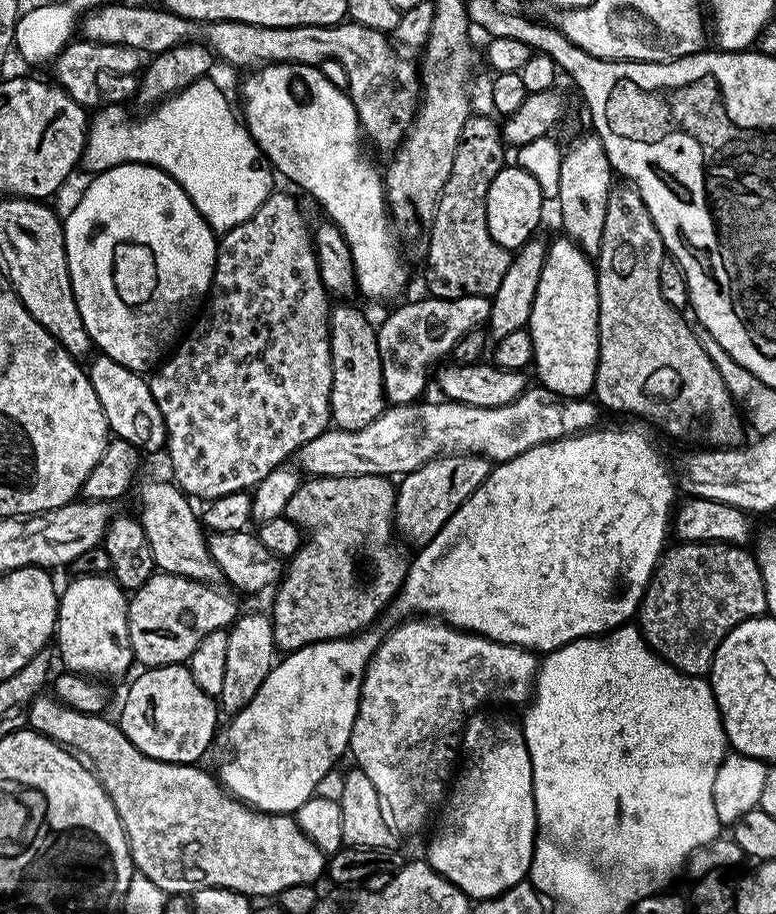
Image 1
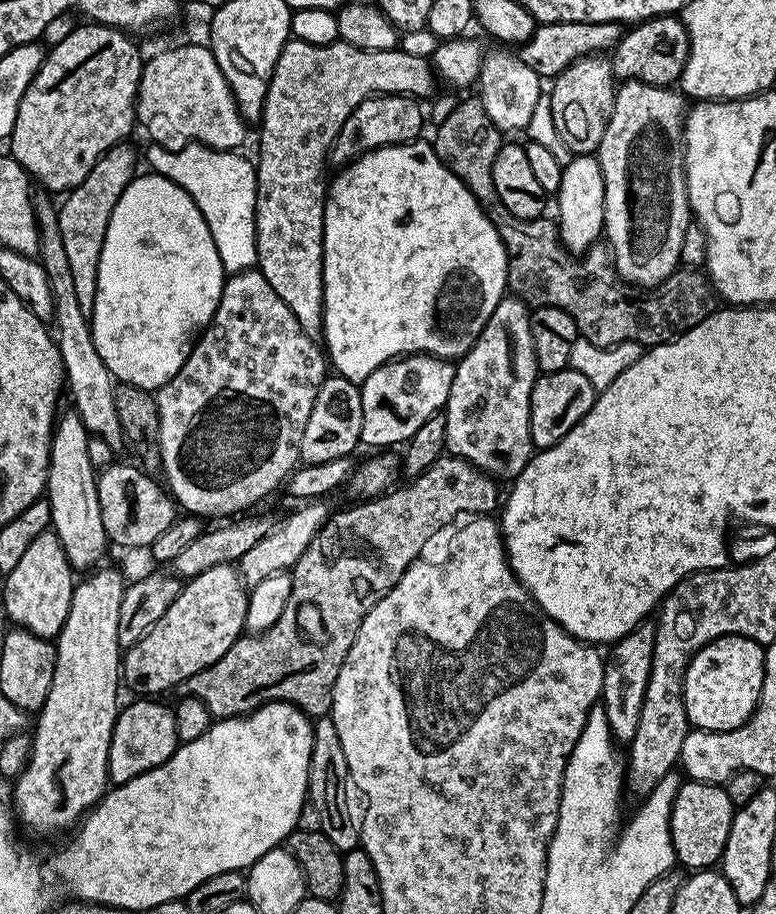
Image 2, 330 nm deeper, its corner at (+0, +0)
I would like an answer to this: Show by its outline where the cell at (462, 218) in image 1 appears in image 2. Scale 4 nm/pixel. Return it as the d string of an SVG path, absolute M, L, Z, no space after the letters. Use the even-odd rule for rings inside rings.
M479 98L464 100L461 104L454 105L449 110L448 117L437 126L436 140L434 139L438 158L467 186L470 194L474 194L474 198L498 230L508 255L507 291L516 299L523 300L532 308L554 306L558 310L566 310L566 314L574 318L581 337L594 342L594 346L603 348L612 348L615 344L621 344L627 340L645 346L665 344L667 340L675 340L683 332L689 332L691 328L698 326L698 322L702 322L707 316L717 311L718 293L703 271L680 266L666 277L664 283L657 284L655 288L638 288L635 284L628 284L621 278L616 269L616 263L612 260L611 251L607 247L593 246L579 256L564 247L555 219L514 218L514 214L510 214L510 210L502 206L502 198L498 198L498 190L494 190L494 158L498 158L501 143L501 129L496 127L490 114L486 114L486 106L482 106Z

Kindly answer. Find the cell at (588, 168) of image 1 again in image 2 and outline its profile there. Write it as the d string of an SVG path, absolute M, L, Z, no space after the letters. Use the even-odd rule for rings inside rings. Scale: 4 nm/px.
M603 55L582 56L570 67L560 72L551 81L552 113L554 126L566 142L566 146L574 154L592 154L602 142L602 134L606 134L608 119L616 101L618 81L612 75L612 61Z

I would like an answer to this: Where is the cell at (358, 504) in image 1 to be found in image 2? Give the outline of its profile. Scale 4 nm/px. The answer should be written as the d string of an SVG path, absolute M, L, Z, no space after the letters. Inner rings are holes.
M451 454L438 457L420 476L402 484L382 496L356 502L353 508L333 511L327 522L314 534L310 546L306 546L302 558L298 558L296 565L290 569L290 602L286 602L282 618L278 618L270 630L241 635L234 646L230 646L230 650L218 658L216 664L206 666L206 670L185 680L183 691L201 700L214 718L222 720L250 713L272 700L284 700L302 709L310 718L327 717L332 710L332 687L338 678L338 670L342 662L346 662L346 654L350 646L354 646L358 626L362 626L369 610L386 598L386 594L390 594L408 567L421 559L423 552L420 551L451 520L459 521L465 514L486 516L495 513L502 500L501 485L493 477L475 468L469 460Z

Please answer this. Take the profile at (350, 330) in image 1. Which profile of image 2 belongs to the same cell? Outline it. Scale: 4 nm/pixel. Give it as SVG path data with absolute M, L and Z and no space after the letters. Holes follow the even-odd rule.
M295 38L289 39L274 66L274 74L270 78L270 86L266 90L264 109L258 121L258 127L260 127L260 157L255 157L254 160L256 170L256 262L258 270L266 278L266 282L270 282L274 294L278 294L278 298L282 298L282 302L286 302L286 306L290 306L290 314L294 314L294 318L298 318L298 326L302 326L302 330L311 340L319 341L324 335L324 201L326 199L324 160L326 164L332 146L336 143L346 118L350 118L350 114L363 100L377 94L399 94L421 98L420 96L430 95L435 90L436 84L438 85L438 77L429 58L418 58L418 54L401 52L396 48L390 50L362 50L343 42L311 44Z

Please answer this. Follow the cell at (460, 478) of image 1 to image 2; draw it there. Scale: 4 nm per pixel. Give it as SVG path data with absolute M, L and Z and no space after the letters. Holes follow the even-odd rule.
M511 294L505 295L498 306L494 306L494 314L490 314L490 322L486 322L478 342L474 342L471 350L460 357L456 364L448 403L442 409L446 418L445 449L451 455L469 460L475 468L480 468L493 478L505 480L504 482L515 480L516 475L528 465L534 455L530 434L530 398L538 369L534 338L530 334L531 317L529 305Z

